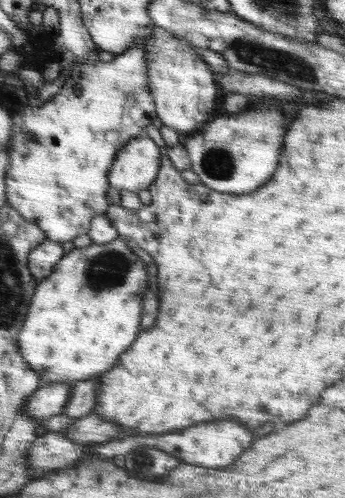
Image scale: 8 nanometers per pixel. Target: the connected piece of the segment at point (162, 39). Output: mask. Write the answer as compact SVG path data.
M156 29L148 40L146 57L150 95L154 99L157 117L164 126L178 133L193 134L216 115L214 106L218 85L208 65L196 54L196 47L174 34Z

